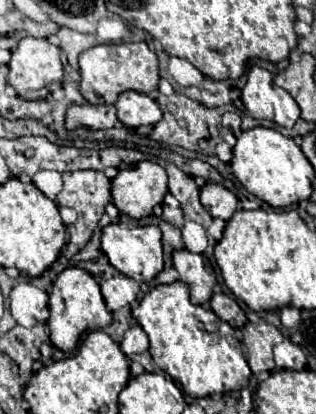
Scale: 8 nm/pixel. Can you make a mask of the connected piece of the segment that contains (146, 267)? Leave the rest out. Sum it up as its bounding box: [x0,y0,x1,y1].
[101,224,163,282]

